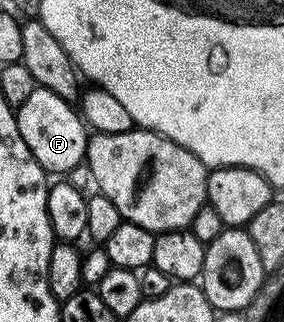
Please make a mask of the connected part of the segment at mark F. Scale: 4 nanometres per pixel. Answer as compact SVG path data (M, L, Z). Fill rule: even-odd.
M37 88L16 110L18 131L30 147L30 155L44 170L52 175L68 175L71 169L81 168L88 151L89 130L79 112L74 110L73 102L54 95L54 91Z

